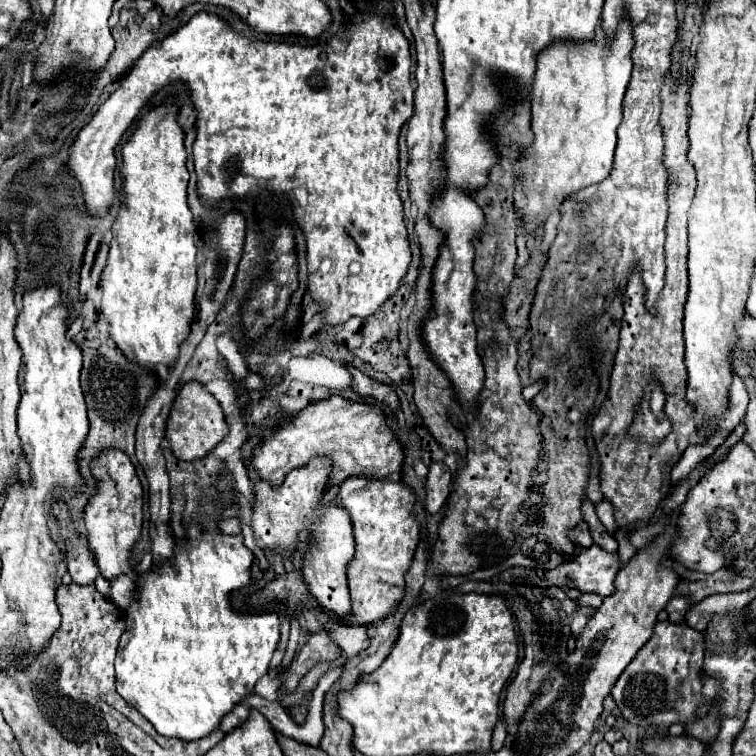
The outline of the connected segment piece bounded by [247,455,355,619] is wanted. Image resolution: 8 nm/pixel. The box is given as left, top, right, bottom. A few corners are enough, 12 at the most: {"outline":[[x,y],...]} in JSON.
{"outline":[[317,455],[271,487],[249,467],[259,549],[295,557],[311,597],[351,615],[349,513]]}

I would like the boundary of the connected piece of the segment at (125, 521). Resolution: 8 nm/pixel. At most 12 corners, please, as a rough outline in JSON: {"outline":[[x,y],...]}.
{"outline":[[105,449],[91,463],[83,519],[105,579],[135,569],[143,491],[131,459]]}

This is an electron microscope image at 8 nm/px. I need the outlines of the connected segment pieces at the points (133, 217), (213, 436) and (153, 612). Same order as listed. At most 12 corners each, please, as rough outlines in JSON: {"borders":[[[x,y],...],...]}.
{"borders":[[[179,103],[121,147],[101,311],[129,361],[171,369],[197,229]],[[201,383],[177,389],[165,439],[177,459],[205,457],[229,427]],[[243,535],[137,573],[117,693],[165,737],[219,727],[279,615],[239,613]]]}

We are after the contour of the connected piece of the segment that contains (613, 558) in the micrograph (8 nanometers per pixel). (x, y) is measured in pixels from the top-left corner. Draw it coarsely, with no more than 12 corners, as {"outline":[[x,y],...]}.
{"outline":[[597,545],[545,571],[555,587],[607,597],[617,553]]}

